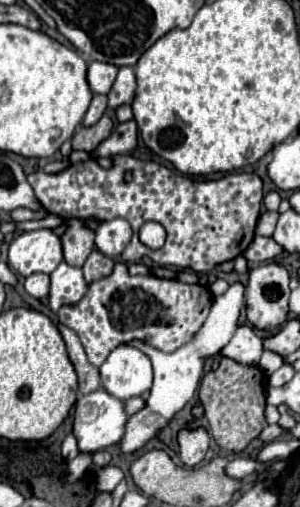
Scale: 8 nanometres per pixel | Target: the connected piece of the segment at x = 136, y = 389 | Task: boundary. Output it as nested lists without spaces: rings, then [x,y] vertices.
[[[121,345],[113,349],[99,371],[103,389],[121,401],[139,397],[151,389],[153,371],[149,357],[135,347]]]

